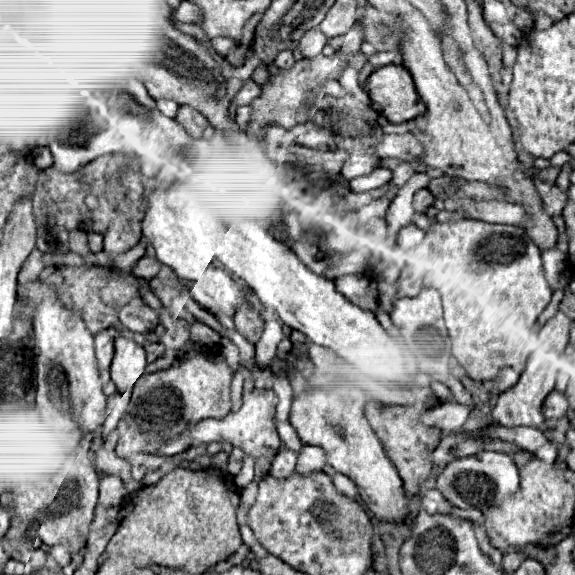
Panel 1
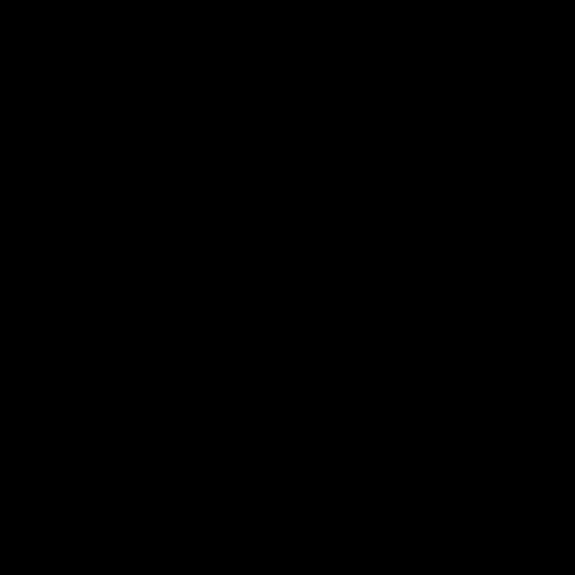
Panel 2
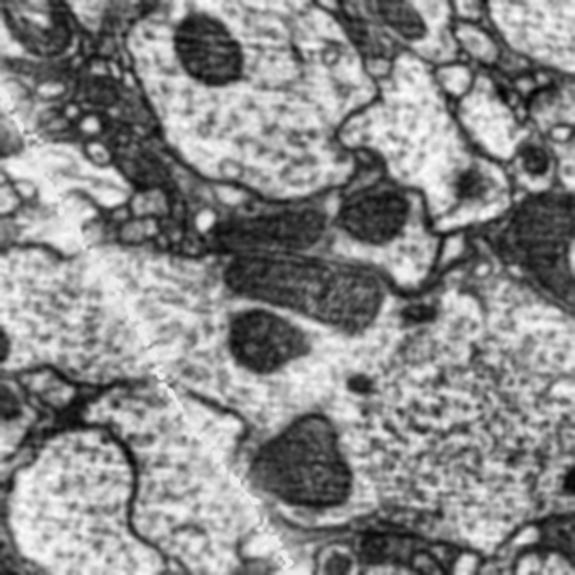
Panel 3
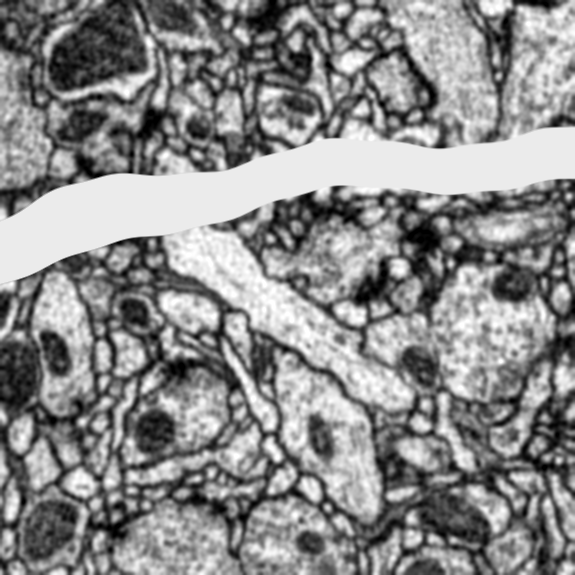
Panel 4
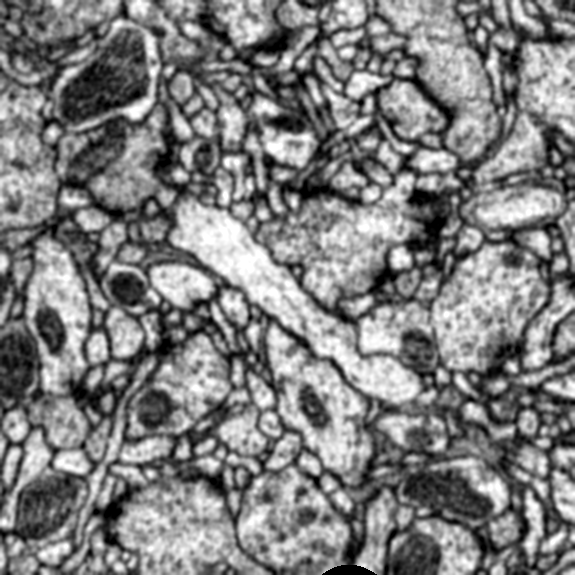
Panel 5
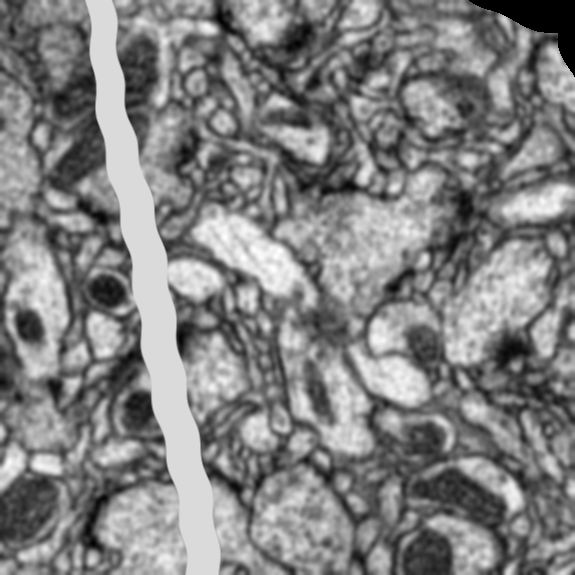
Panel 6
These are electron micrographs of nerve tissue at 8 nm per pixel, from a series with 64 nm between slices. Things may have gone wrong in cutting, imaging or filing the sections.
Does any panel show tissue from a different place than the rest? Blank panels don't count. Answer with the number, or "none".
3

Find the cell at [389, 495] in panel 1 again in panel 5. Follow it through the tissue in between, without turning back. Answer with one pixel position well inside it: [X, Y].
[311, 399]

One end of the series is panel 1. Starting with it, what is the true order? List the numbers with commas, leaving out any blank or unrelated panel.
1, 4, 5, 6

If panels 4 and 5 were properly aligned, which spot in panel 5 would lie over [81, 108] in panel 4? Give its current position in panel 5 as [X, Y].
[87, 145]

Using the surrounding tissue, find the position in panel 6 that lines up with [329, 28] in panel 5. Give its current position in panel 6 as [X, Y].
[342, 26]

